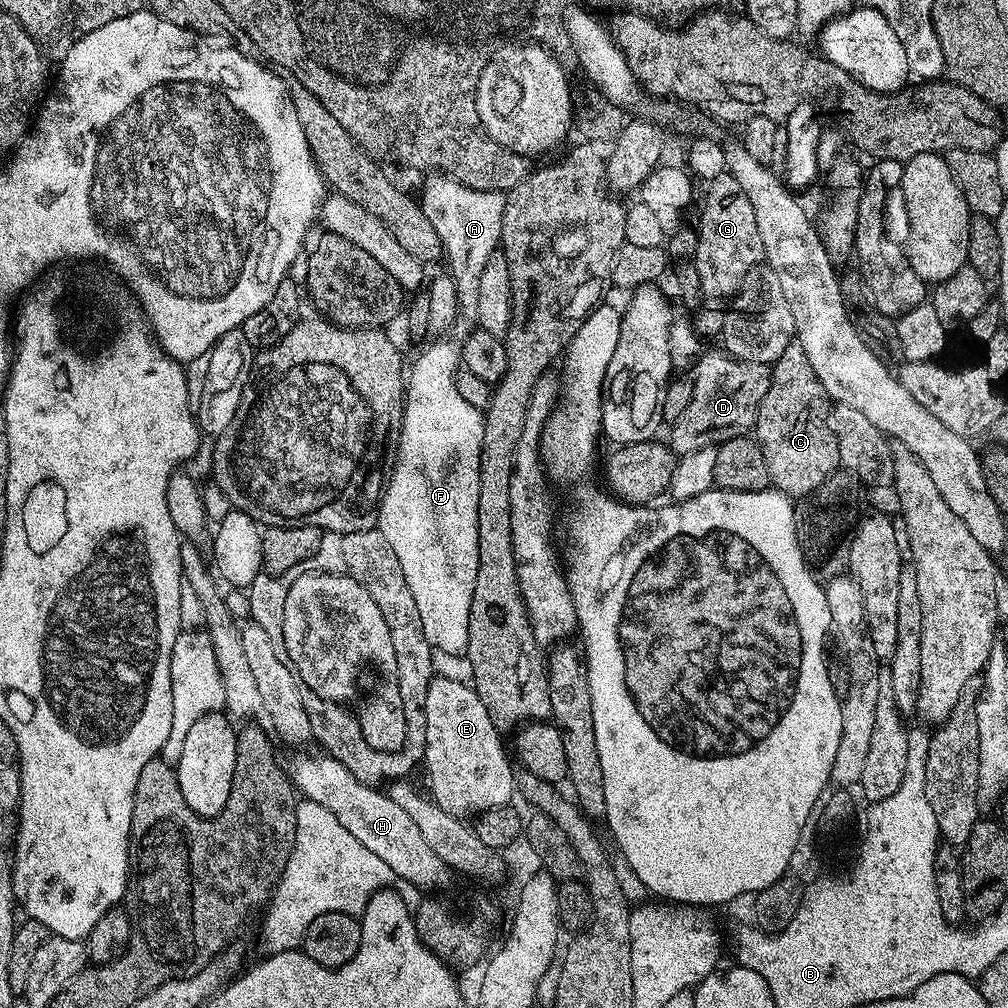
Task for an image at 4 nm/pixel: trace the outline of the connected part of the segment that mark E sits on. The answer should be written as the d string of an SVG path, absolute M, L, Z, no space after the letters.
M433 675L430 690L426 690L426 742L424 743L423 767L428 770L428 786L432 803L438 805L446 814L461 818L479 817L491 808L502 808L509 803L514 788L514 772L508 761L508 752L500 741L501 729L490 718L482 698L478 698L471 683L455 680L452 676Z

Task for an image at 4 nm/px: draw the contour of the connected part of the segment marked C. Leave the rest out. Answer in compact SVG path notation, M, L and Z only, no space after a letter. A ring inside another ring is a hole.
M799 342L786 346L775 364L771 365L771 370L772 381L766 390L766 398L762 398L758 406L754 439L760 445L762 458L766 458L771 487L789 498L807 498L841 467L838 438L834 438L828 425L830 401L822 382L818 382L818 374L814 374L814 366L810 366L810 358L806 358L806 350L802 350Z

